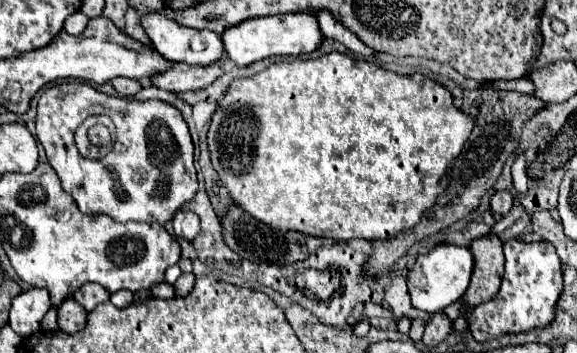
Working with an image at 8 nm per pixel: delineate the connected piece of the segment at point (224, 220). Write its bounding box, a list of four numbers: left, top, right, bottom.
[220,201,322,265]

